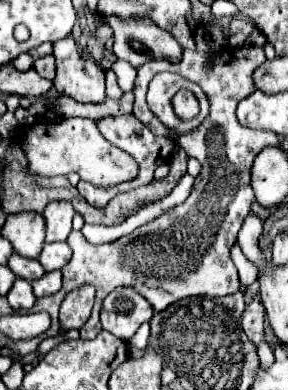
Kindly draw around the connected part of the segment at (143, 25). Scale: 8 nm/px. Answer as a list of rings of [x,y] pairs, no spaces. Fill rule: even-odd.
[[[116,16],[106,18],[110,28],[114,30],[114,54],[120,60],[130,62],[134,68],[140,68],[150,58],[166,58],[172,64],[180,62],[180,44],[170,32],[156,28],[150,20],[120,20]],[[132,42],[142,42],[146,52],[138,52],[132,48]]]

